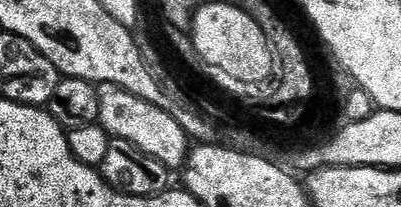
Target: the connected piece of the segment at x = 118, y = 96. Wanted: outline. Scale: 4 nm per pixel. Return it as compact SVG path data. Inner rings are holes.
M99 85L98 98L98 124L103 125L111 138L132 143L132 147L138 147L144 155L152 155L152 159L164 163L164 167L171 171L181 170L185 166L192 145L170 109L156 107L115 85Z

